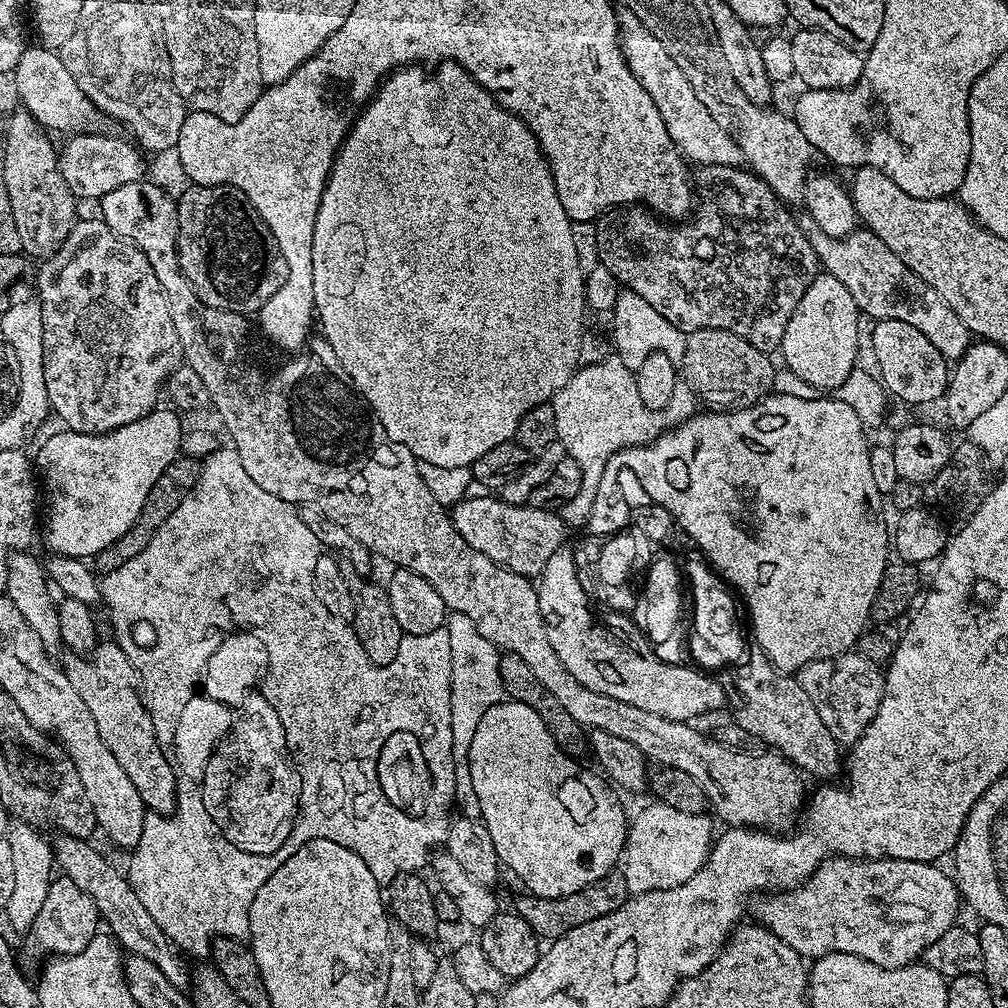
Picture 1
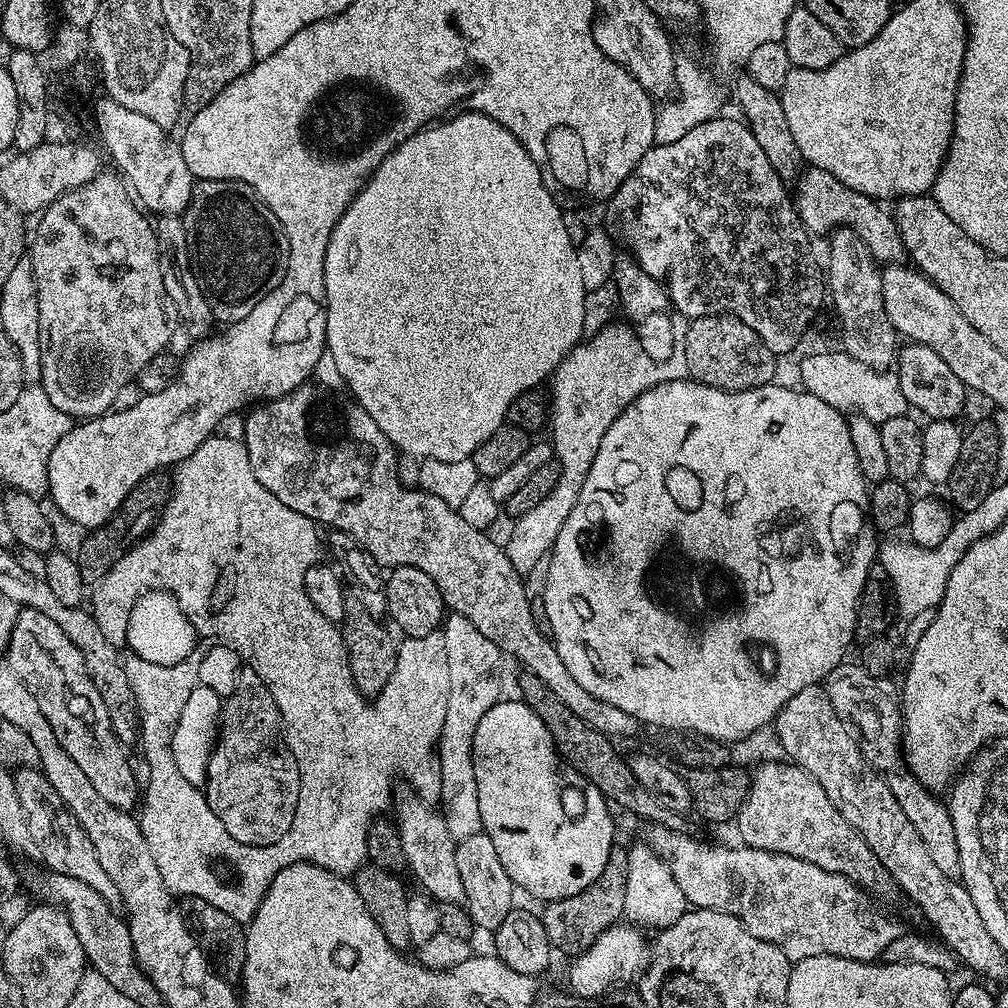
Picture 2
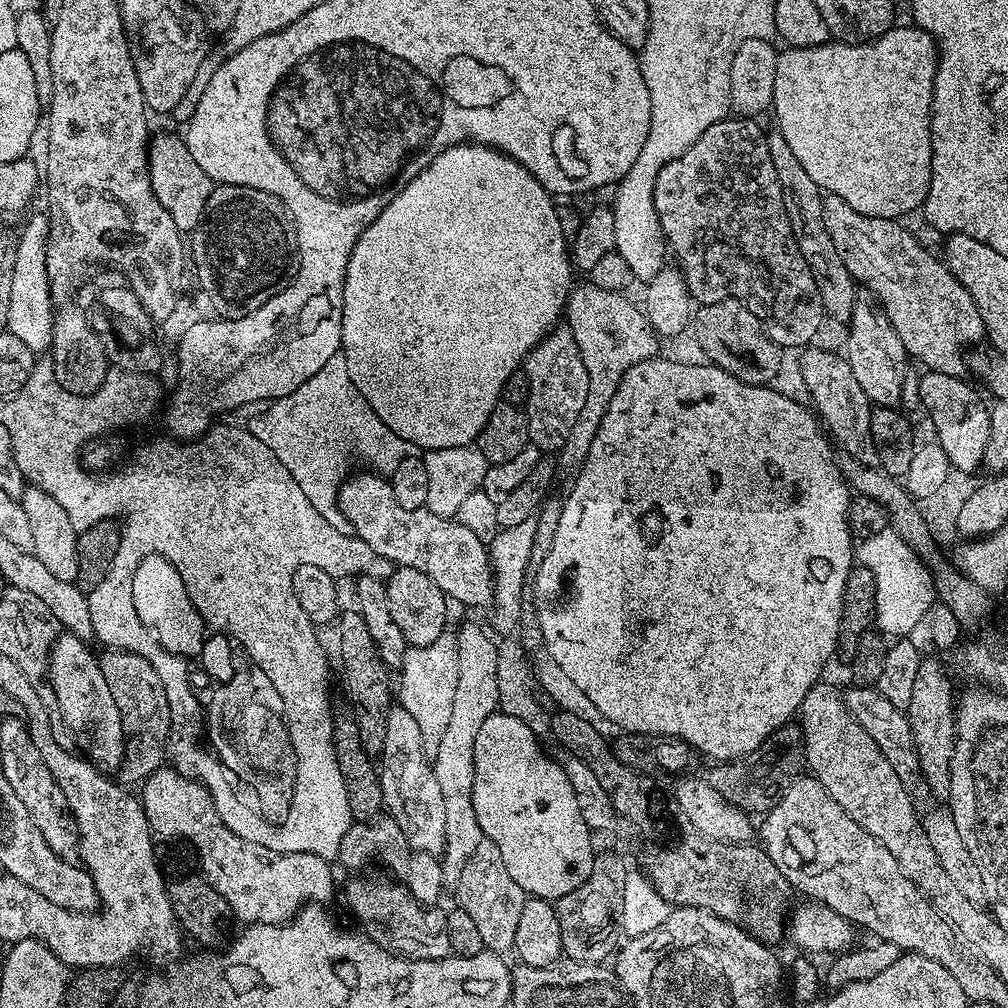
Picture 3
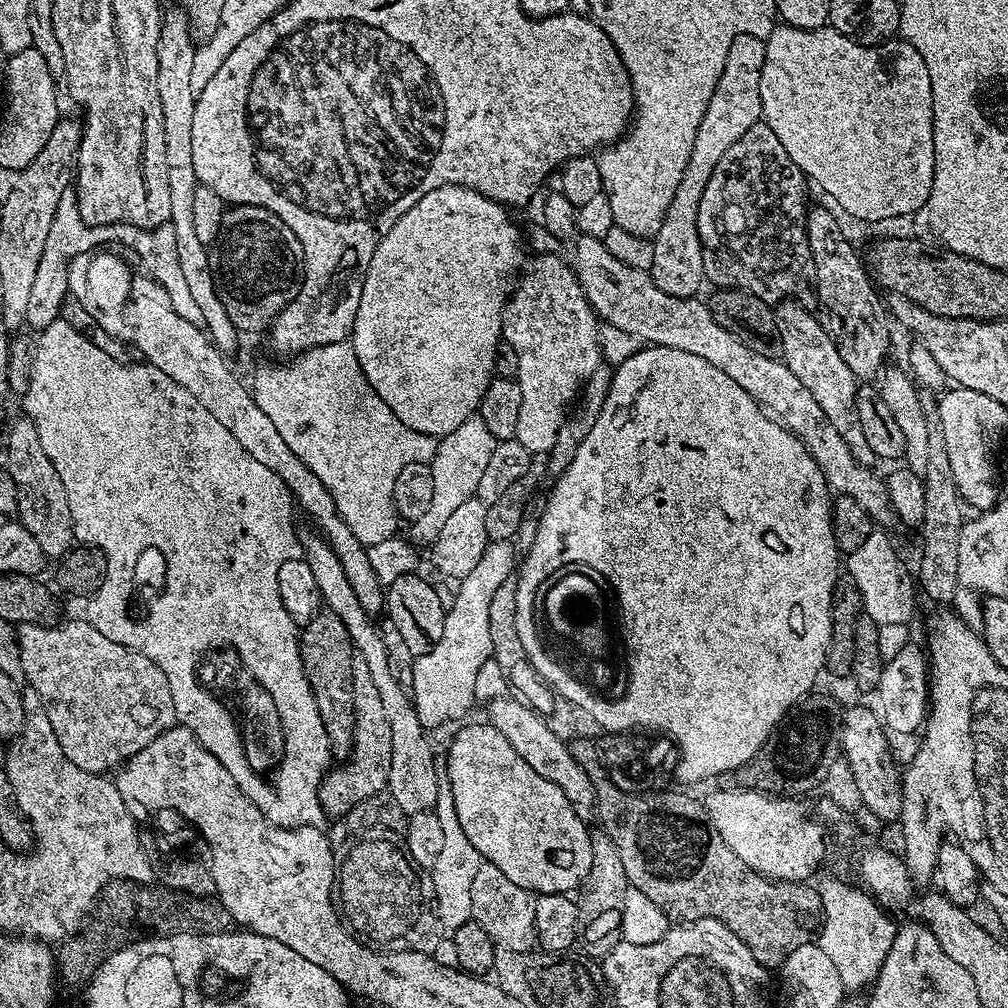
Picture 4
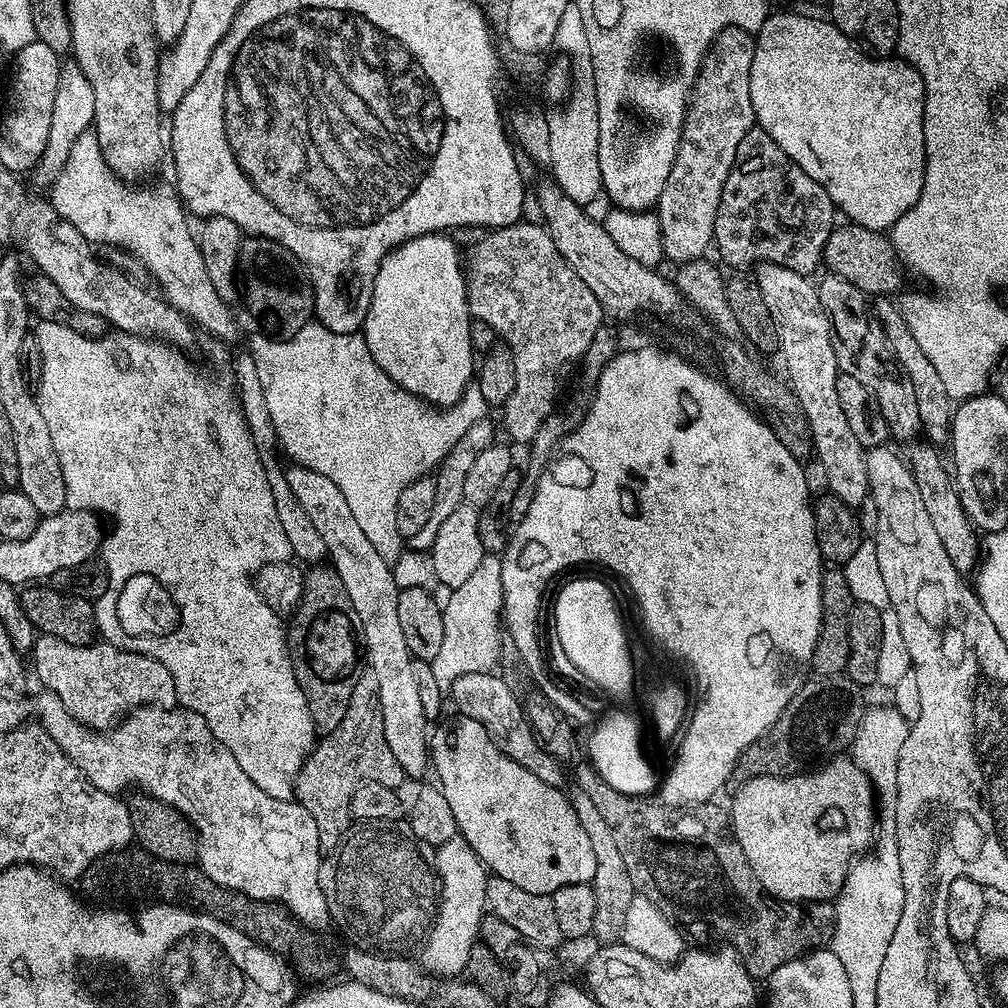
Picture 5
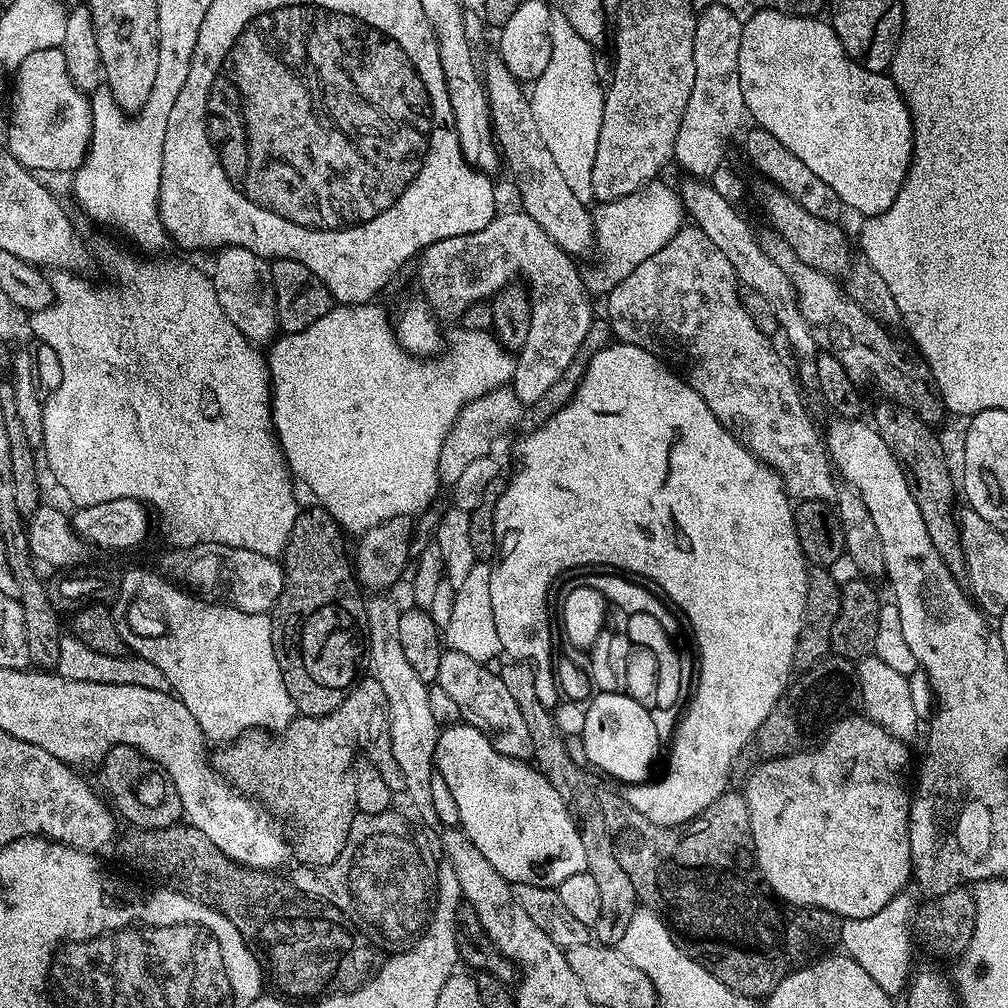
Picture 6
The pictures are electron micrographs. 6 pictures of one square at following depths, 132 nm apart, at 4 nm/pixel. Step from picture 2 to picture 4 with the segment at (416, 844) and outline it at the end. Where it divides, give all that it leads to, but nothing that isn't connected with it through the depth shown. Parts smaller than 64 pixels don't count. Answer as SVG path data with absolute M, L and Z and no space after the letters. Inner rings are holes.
M314 535L301 541L302 558L313 571L314 582L318 585L323 605L335 616L342 618L342 626L346 626L346 634L350 634L355 655L361 656L368 669L370 678L374 678L374 687L382 698L382 707L386 709L386 718L390 718L390 778L386 789L387 795L402 806L405 814L426 812L435 809L438 798L438 765L432 753L432 744L428 741L429 733L424 723L418 718L416 705L409 689L400 685L395 676L394 667L388 664L386 646L383 645L381 629L371 621L370 614L362 610L361 603L354 595L354 590L347 581L345 570L338 562L338 556L323 537Z

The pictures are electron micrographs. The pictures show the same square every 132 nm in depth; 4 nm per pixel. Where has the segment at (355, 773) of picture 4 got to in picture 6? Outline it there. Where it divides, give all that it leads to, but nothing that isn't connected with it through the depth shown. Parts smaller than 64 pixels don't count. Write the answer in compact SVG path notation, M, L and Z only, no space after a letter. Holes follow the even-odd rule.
M374 678L361 679L349 691L348 697L342 701L330 714L325 716L297 715L283 728L279 734L269 734L264 730L256 730L245 734L238 740L231 741L220 753L215 753L214 767L221 773L229 784L240 789L241 792L252 797L263 807L273 813L281 812L284 816L293 816L296 824L301 828L300 837L294 840L294 856L297 861L319 870L342 854L346 846L346 838L351 834L351 822L356 816L356 799L354 798L354 782L357 767L356 747L368 736L368 752L376 765L376 769L386 778L386 786L394 794L403 793L406 789L406 778L402 778L402 770L398 762L394 762L394 754L390 750L390 734L383 723L372 728L372 716L381 715L386 701L382 682Z

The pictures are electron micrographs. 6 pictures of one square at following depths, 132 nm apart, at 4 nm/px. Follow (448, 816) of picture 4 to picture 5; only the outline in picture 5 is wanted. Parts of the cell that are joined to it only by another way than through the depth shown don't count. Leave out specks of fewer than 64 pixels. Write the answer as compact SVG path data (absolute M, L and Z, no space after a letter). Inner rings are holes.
M459 834L450 838L450 842L442 842L442 846L435 849L434 856L434 871L438 877L438 907L432 931L422 945L422 964L429 973L441 972L444 976L452 976L448 978L456 978L463 973L466 958L470 958L470 950L478 943L480 924L486 915L486 886L490 873L478 854L474 854L470 842L466 842Z

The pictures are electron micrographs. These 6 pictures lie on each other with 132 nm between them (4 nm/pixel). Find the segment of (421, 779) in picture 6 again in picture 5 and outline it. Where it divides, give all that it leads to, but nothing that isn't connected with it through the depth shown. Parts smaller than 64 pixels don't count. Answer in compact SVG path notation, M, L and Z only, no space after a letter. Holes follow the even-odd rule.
M288 466L284 469L291 492L298 498L299 505L318 530L319 537L326 544L327 559L336 569L346 594L350 594L350 606L354 606L358 636L362 648L368 651L367 667L374 670L378 678L378 694L382 702L382 722L386 734L386 746L398 758L405 777L420 776L430 768L430 721L422 712L422 701L418 696L418 682L415 681L414 657L406 646L402 626L398 622L398 594L400 589L394 582L389 561L374 550L366 534L354 519L346 498L330 478L318 474L318 470Z

